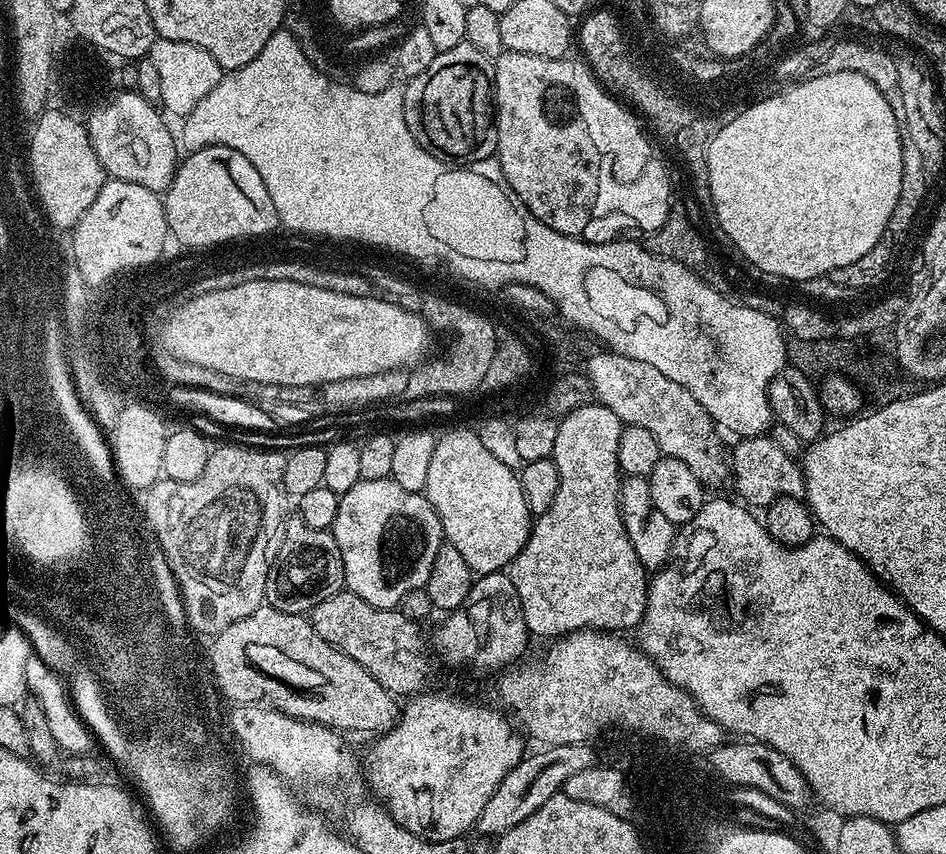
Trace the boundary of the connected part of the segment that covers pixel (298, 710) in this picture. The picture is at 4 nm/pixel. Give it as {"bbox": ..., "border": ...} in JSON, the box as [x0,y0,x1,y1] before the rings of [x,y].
{"bbox":[208,606,397,734],"border":[[[261,606],[254,614],[238,618],[238,622],[216,633],[209,644],[212,644],[208,648],[211,679],[223,699],[233,705],[267,705],[295,720],[311,720],[344,734],[383,734],[397,722],[397,697],[358,666],[354,658],[330,646],[330,642],[314,630],[307,615],[295,616]]]}

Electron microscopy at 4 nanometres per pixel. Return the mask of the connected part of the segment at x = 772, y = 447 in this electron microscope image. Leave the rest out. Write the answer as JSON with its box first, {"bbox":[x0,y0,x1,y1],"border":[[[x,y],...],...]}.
{"bbox":[730,435,804,510],"border":[[[771,435],[749,436],[741,439],[740,444],[733,450],[732,456],[730,452],[730,480],[736,483],[736,492],[741,501],[745,505],[751,506],[756,510],[763,510],[772,504],[778,498],[783,496],[803,497],[804,486],[802,483],[802,468],[799,463],[792,461],[792,456],[779,444],[776,440],[771,440]]]}

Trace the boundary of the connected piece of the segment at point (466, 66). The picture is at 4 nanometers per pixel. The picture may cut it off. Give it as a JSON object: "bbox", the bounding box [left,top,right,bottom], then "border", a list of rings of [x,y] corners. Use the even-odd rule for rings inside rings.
{"bbox":[403,43,496,166],"border":[[[462,43],[454,46],[445,52],[437,52],[436,57],[430,66],[423,70],[422,74],[409,79],[403,85],[404,90],[404,113],[406,114],[406,126],[410,126],[410,134],[414,134],[414,138],[428,152],[434,153],[449,162],[455,162],[460,166],[471,166],[477,164],[479,160],[487,160],[495,153],[496,150],[496,121],[494,119],[494,64],[489,56],[482,54],[482,50],[474,50],[474,46],[468,43]]]}

